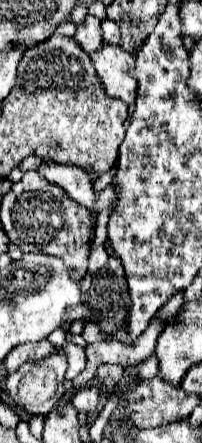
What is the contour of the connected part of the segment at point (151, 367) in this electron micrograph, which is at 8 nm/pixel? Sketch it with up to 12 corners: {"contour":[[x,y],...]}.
{"contour":[[158,358],[144,360],[136,370],[142,380],[158,376]]}

